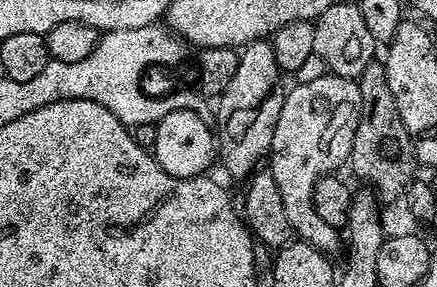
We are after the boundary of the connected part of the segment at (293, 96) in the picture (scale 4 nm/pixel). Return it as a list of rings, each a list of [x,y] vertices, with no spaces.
[[[327,74],[316,82],[294,83],[292,87],[285,93],[279,122],[275,122],[267,171],[275,178],[275,186],[279,186],[279,195],[283,197],[287,222],[291,222],[294,237],[315,246],[320,252],[333,254],[339,232],[315,214],[313,191],[323,176],[336,173],[337,167],[349,159],[361,113],[359,86],[357,80]]]

